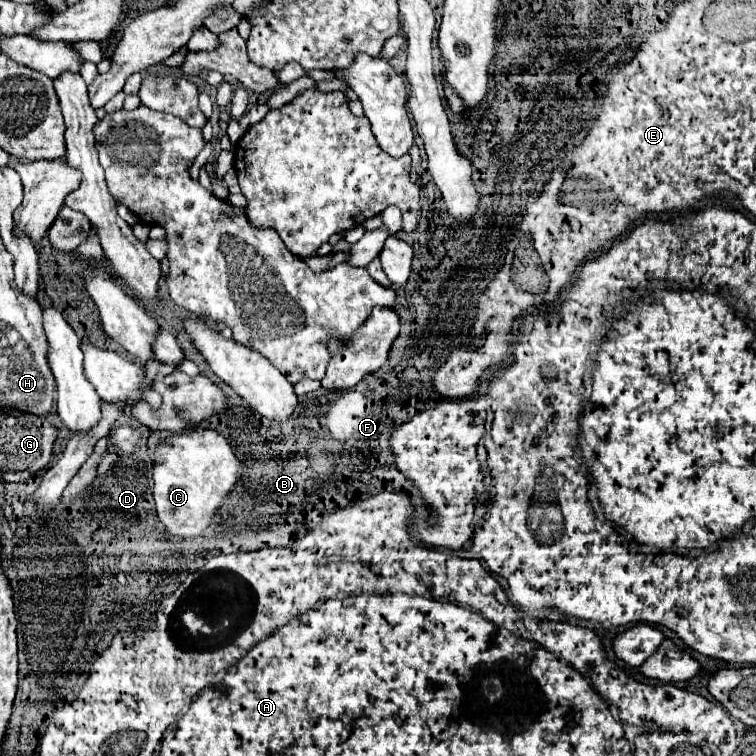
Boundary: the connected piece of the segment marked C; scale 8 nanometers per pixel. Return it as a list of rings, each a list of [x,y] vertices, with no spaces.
[[[197,428],[197,430],[177,434],[171,440],[161,442],[155,450],[155,468],[153,468],[153,480],[155,480],[153,496],[155,496],[155,504],[157,504],[159,522],[167,528],[167,532],[171,536],[175,536],[179,540],[199,536],[213,522],[213,518],[219,512],[225,498],[239,484],[239,480],[243,476],[241,468],[243,468],[243,462],[235,456],[229,442],[221,434],[217,434],[215,430]]]

